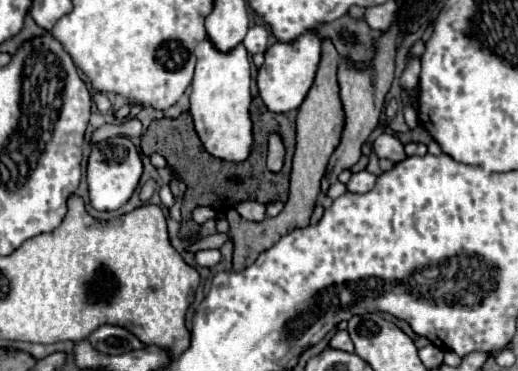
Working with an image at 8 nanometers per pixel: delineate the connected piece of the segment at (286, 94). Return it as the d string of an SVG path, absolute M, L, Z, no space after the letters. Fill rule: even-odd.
M303 33L291 43L275 43L265 51L265 63L258 70L256 83L263 103L273 113L285 113L299 109L309 87L313 85L315 71L321 58L321 38L315 33Z

